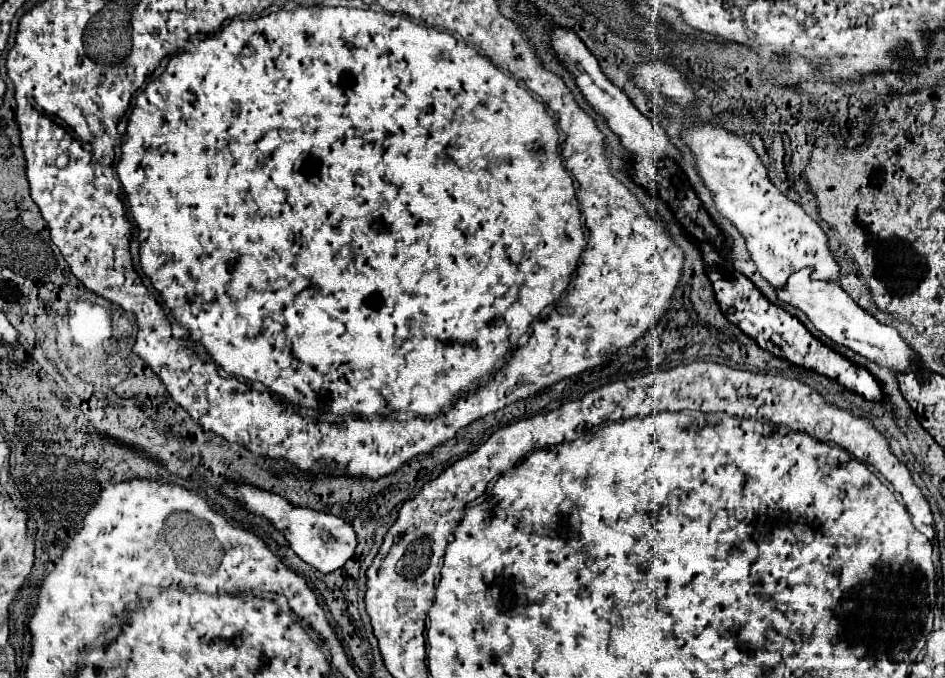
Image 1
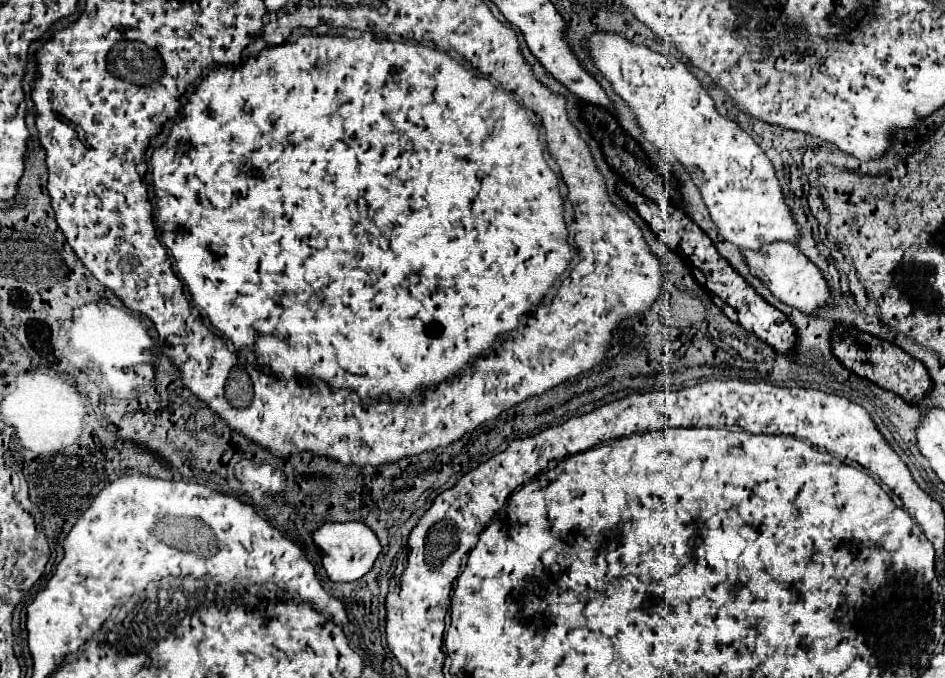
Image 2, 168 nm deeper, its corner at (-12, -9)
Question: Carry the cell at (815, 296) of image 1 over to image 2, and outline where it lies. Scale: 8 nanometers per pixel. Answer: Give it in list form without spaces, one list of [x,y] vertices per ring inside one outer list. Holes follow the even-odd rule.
[[[772,242],[768,246],[762,246],[760,250],[740,248],[740,252],[750,268],[750,274],[756,276],[784,304],[794,306],[804,314],[812,314],[812,312],[816,312],[816,308],[820,308],[828,302],[830,290],[828,290],[828,284],[822,278],[820,270],[790,242]]]

